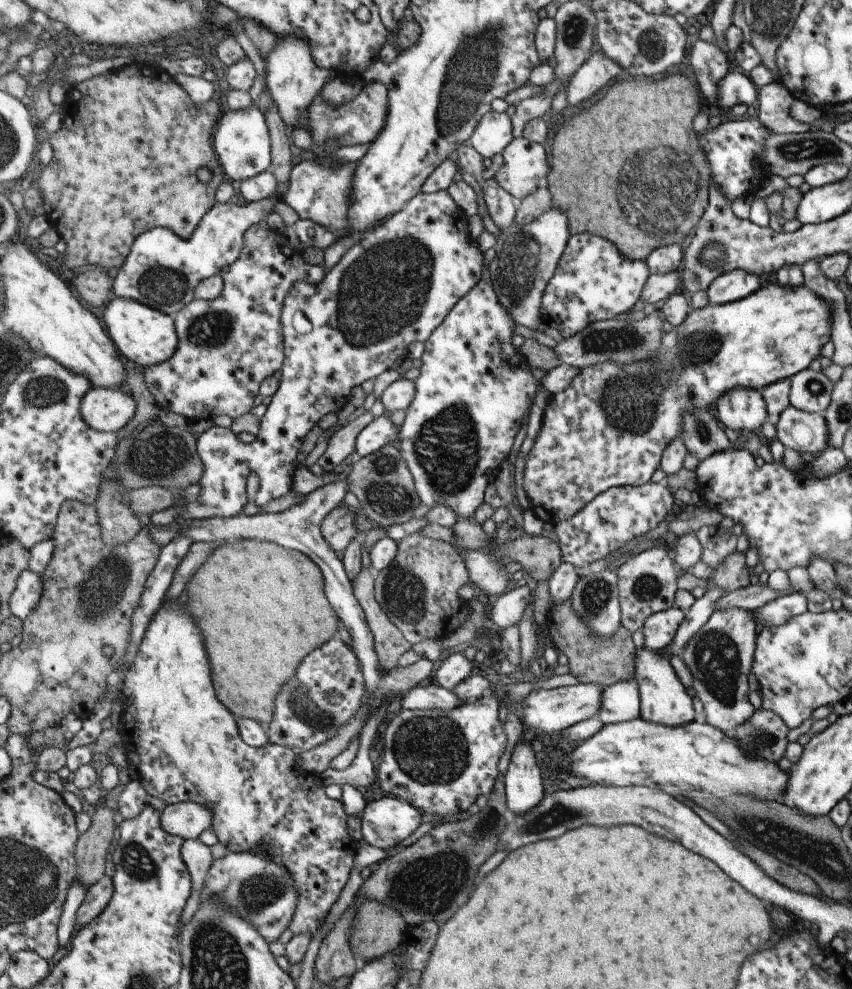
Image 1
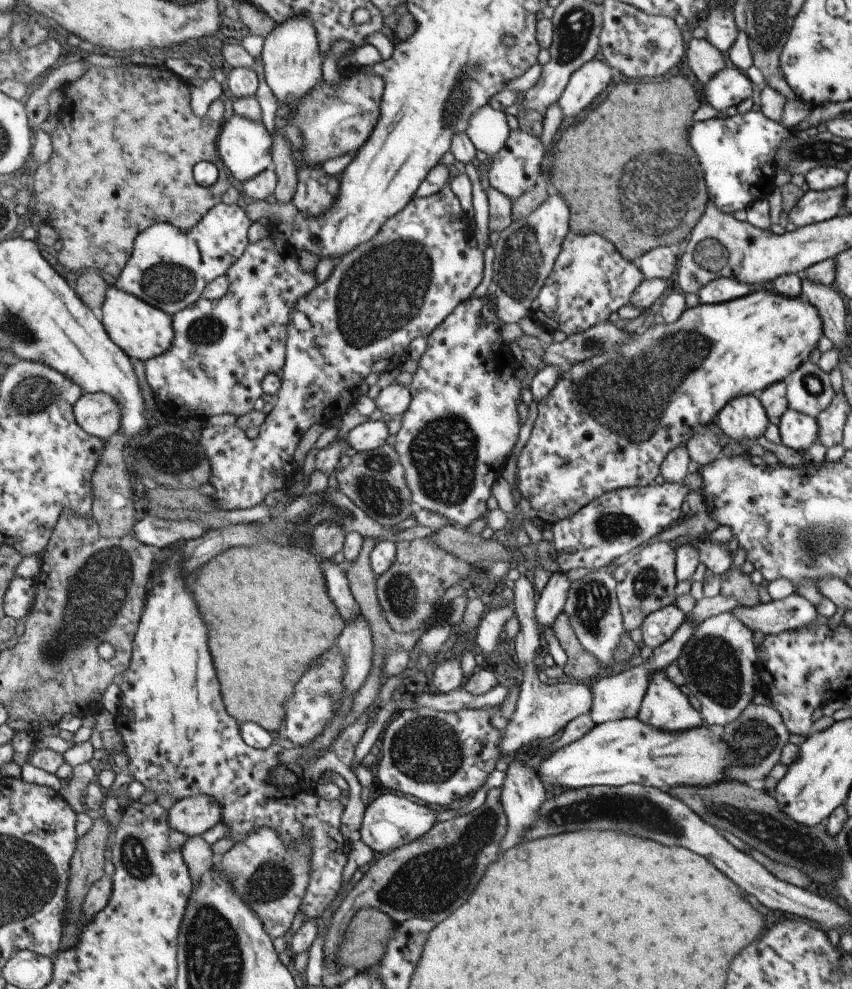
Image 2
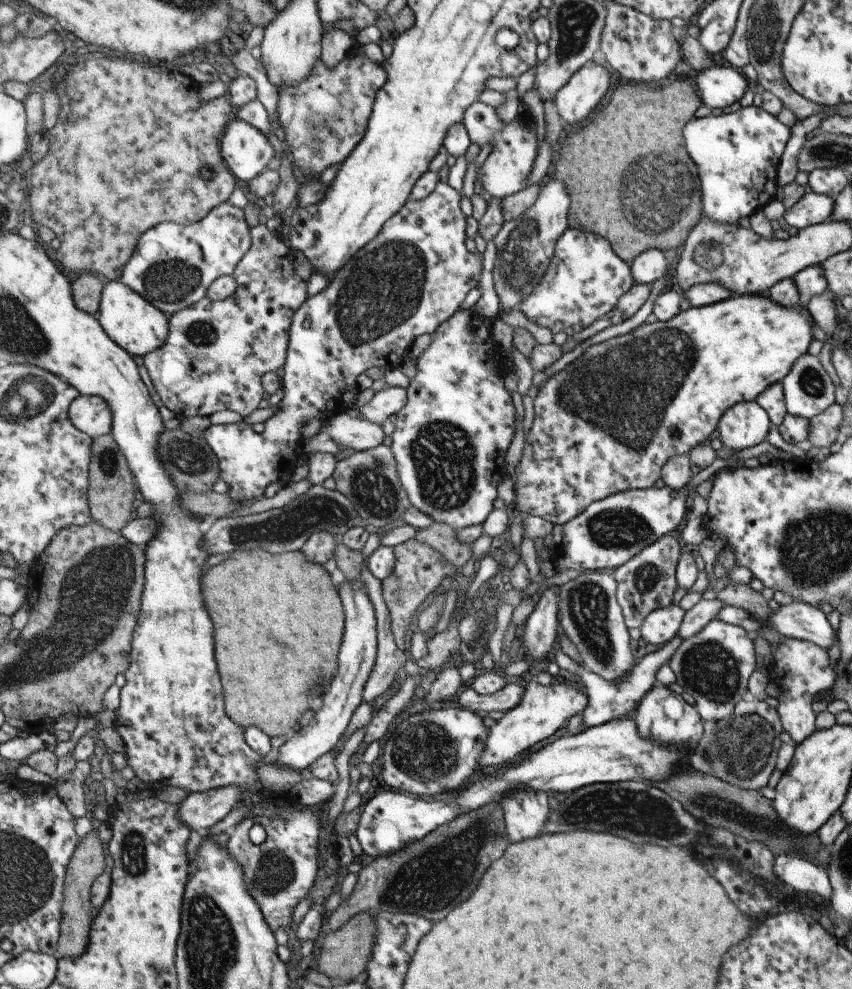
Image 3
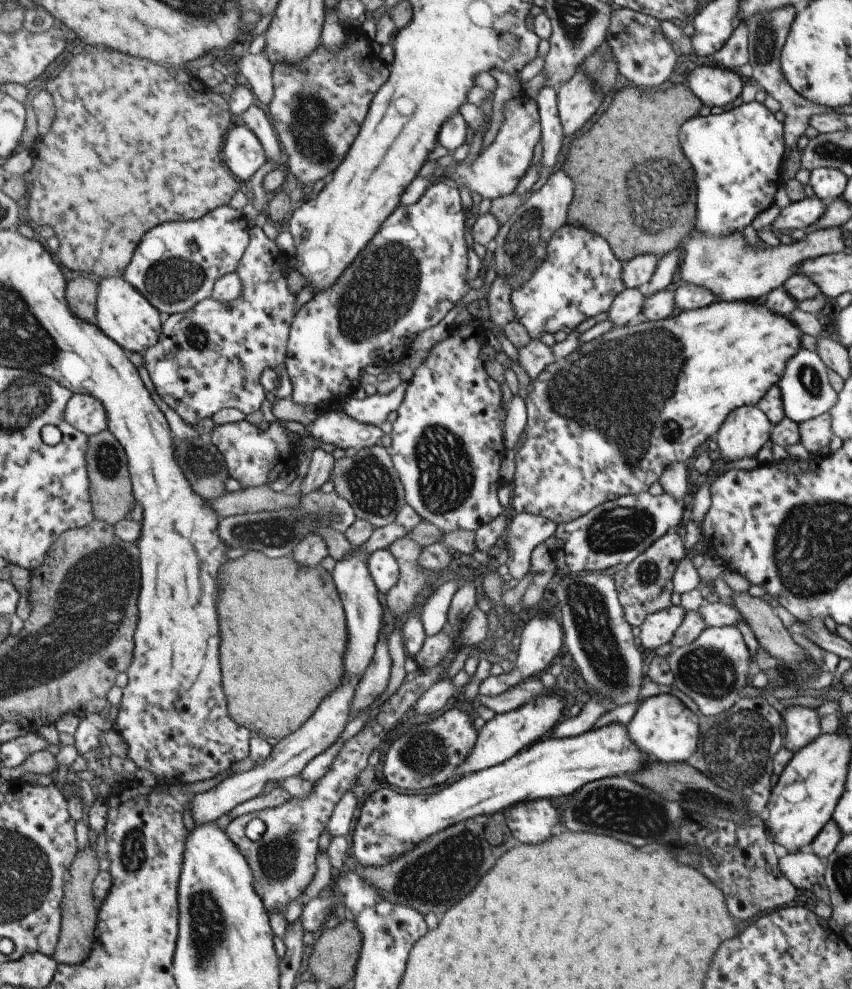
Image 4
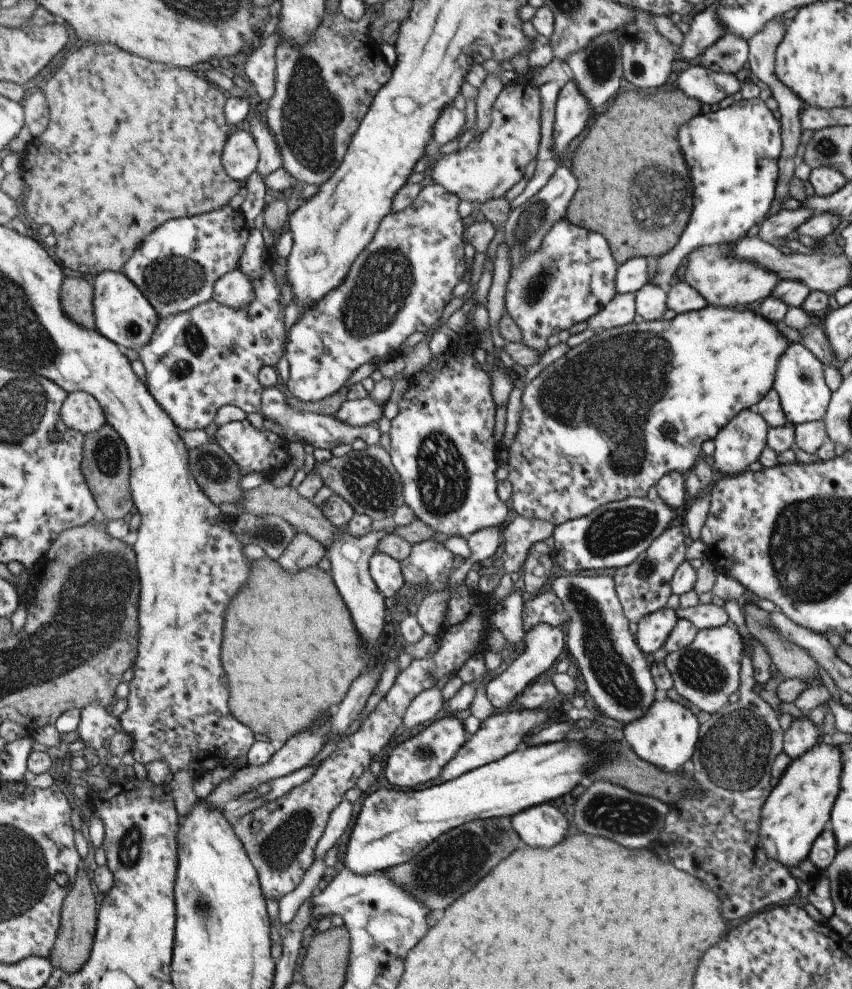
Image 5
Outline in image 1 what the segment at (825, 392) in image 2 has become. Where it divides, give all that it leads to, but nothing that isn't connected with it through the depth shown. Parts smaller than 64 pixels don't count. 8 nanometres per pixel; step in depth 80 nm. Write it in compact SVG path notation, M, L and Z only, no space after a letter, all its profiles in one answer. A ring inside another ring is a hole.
M807 367L790 378L788 401L791 407L807 413L822 413L830 403L832 382Z

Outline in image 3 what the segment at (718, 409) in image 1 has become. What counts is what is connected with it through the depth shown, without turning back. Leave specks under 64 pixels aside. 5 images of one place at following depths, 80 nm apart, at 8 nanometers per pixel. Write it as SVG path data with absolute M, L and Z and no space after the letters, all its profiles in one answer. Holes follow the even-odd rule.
M754 400L739 401L725 409L716 424L718 438L731 450L743 450L765 440L771 424Z

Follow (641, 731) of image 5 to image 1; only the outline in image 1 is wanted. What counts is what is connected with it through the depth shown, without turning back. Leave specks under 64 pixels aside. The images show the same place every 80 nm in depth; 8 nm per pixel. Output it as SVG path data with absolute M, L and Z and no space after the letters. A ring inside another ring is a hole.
M645 646L637 649L634 656L634 679L638 688L639 718L665 726L681 726L697 719L693 714L691 697L678 679L676 668L655 651Z

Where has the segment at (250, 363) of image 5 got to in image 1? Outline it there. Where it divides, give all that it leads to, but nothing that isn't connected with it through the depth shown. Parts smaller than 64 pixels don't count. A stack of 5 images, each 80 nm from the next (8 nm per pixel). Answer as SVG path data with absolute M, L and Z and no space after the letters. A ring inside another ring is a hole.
M251 225L243 233L242 245L237 258L219 270L222 289L213 300L191 299L172 317L177 335L177 346L173 356L154 367L143 370L143 380L147 390L164 411L181 414L188 421L199 418L212 419L217 415L227 415L232 419L249 412L253 398L264 378L277 376L283 364L281 327L279 313L282 300L295 281L318 283L324 277L321 265L307 263L300 252L291 250L283 232L275 229L257 228Z

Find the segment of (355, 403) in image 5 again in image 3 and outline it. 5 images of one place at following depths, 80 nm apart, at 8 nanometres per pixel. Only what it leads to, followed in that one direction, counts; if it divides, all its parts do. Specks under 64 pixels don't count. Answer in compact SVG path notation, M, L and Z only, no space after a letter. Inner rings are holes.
M388 387L374 392L365 406L356 407L363 419L382 424L387 416L397 414L406 403L406 390L403 387Z

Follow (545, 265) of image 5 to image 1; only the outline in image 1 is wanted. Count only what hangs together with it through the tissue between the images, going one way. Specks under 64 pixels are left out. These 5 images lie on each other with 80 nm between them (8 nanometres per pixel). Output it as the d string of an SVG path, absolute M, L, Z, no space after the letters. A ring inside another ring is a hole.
M592 233L569 234L557 266L543 289L540 298L540 319L543 324L557 331L562 339L569 338L582 331L589 323L615 319L629 311L637 302L649 275L650 272L644 260L629 260L611 241Z

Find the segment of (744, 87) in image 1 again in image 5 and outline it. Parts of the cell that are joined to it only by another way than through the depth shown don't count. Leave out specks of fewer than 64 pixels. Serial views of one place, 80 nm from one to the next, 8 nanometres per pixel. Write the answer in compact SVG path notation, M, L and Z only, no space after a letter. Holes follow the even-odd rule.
M701 65L684 69L676 80L677 88L698 100L703 107L731 101L740 84L733 73L715 72Z

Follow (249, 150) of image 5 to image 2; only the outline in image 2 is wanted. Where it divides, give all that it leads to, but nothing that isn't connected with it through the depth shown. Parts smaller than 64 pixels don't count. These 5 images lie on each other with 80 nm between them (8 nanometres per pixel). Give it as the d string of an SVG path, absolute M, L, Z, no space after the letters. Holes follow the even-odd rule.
M233 113L230 118L222 122L215 141L216 153L225 165L231 179L235 178L237 182L241 183L272 166L271 145L272 138L261 121L254 121L237 113Z

